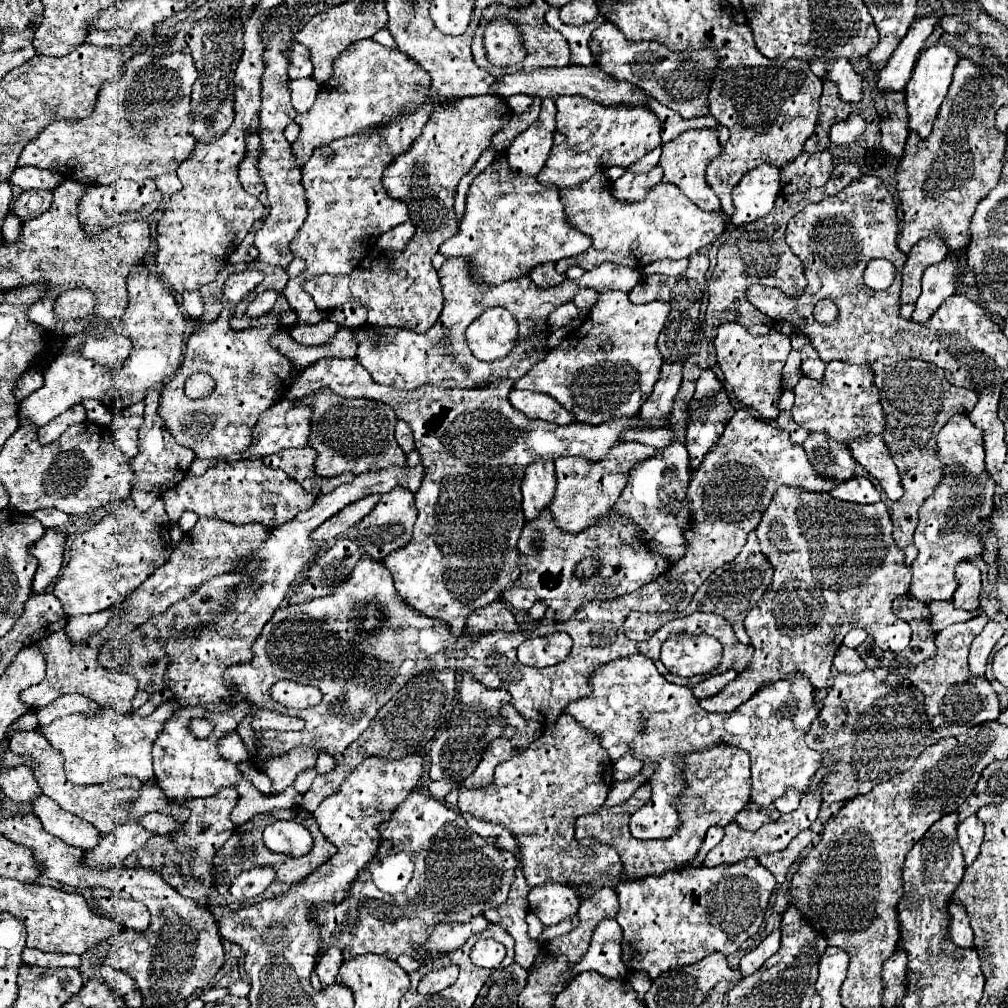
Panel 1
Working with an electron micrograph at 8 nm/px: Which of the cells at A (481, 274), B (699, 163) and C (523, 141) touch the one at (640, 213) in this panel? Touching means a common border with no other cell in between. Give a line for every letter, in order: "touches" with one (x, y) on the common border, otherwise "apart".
A: touches (574, 229)
B: touches (689, 197)
C: apart

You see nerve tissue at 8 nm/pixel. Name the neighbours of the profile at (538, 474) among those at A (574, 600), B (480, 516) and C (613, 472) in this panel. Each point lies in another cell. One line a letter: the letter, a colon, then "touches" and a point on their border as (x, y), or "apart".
A: touches (538, 515)
B: touches (521, 483)
C: touches (555, 484)

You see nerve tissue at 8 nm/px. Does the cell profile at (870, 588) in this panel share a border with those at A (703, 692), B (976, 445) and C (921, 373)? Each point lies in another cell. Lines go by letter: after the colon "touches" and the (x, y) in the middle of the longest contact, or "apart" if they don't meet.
A: touches (721, 691)
B: touches (910, 579)
C: touches (895, 543)

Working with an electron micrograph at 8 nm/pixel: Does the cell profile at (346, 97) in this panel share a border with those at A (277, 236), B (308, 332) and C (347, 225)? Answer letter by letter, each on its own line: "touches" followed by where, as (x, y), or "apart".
A: touches (294, 157)
B: apart
C: touches (366, 129)

